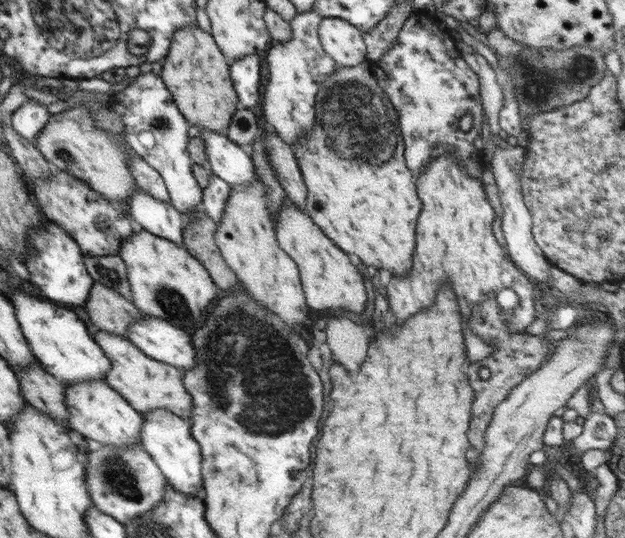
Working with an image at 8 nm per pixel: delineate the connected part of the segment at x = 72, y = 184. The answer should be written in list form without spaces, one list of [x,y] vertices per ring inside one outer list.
[[[56,167],[47,179],[35,180],[36,196],[39,196],[45,218],[64,227],[88,256],[118,255],[119,246],[132,235],[130,214],[122,212],[120,203],[112,204],[86,181]]]

